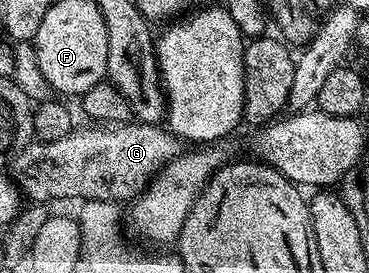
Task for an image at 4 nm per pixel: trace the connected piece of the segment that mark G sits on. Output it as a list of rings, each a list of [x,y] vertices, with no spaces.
[[[129,121],[123,125],[120,124],[101,124],[94,123],[87,124],[88,127],[79,129],[79,127],[70,130],[60,141],[52,142],[39,142],[38,141],[38,177],[52,177],[52,193],[57,193],[60,199],[67,199],[72,197],[80,199],[79,201],[119,201],[123,204],[129,205],[134,199],[141,196],[146,196],[150,181],[155,173],[158,173],[168,162],[174,160],[181,154],[182,143],[173,133],[167,128],[159,125],[144,124],[142,122]]]

